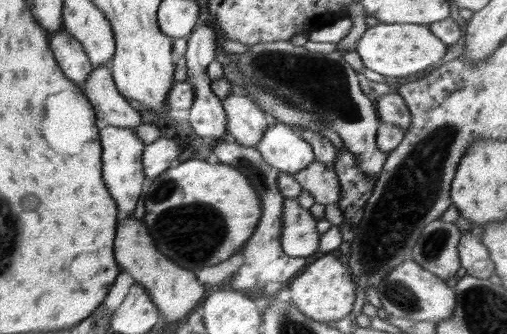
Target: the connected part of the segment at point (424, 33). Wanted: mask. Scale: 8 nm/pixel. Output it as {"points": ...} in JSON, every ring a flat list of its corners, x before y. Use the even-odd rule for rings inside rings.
{"points":[[383,23,367,28,356,45,364,67,388,78,404,79,435,65,447,53,447,45,440,41,425,24]]}

